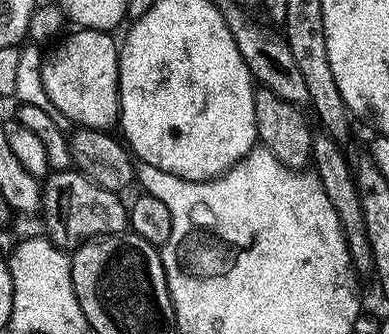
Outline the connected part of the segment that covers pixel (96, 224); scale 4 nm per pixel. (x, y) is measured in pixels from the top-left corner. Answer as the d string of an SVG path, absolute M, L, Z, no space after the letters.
M78 169L56 171L47 181L48 183L45 183L45 212L47 211L47 219L51 222L52 229L61 238L82 241L85 239L94 239L100 235L122 235L128 230L128 204L126 202L122 203L119 200L121 199L120 196L116 192L105 189L100 183L94 183L92 179L88 179L82 171Z

